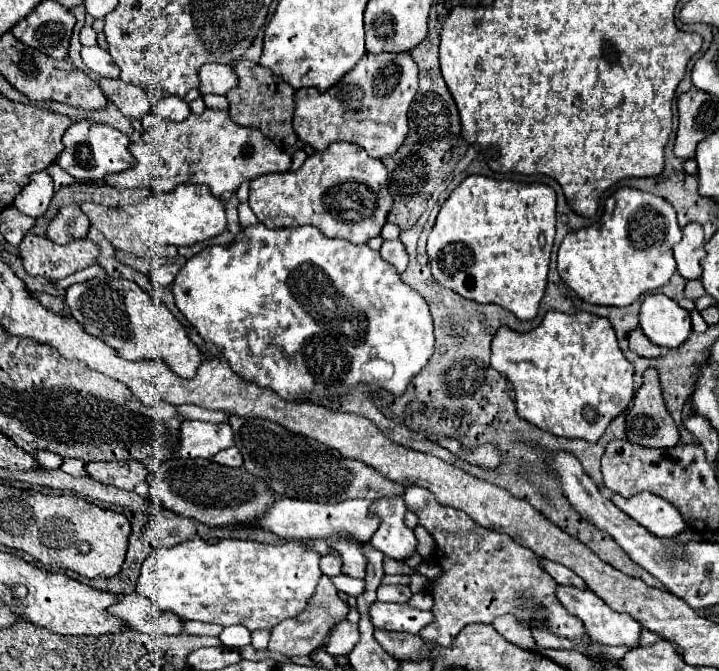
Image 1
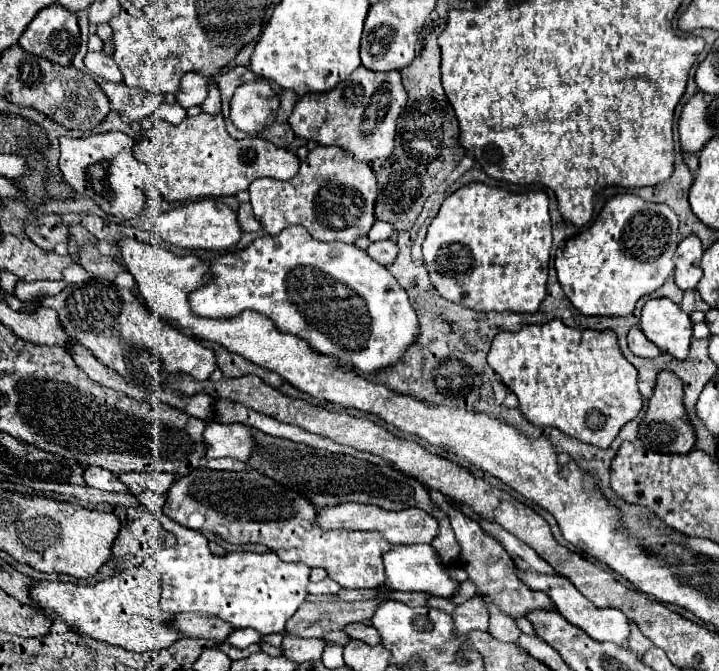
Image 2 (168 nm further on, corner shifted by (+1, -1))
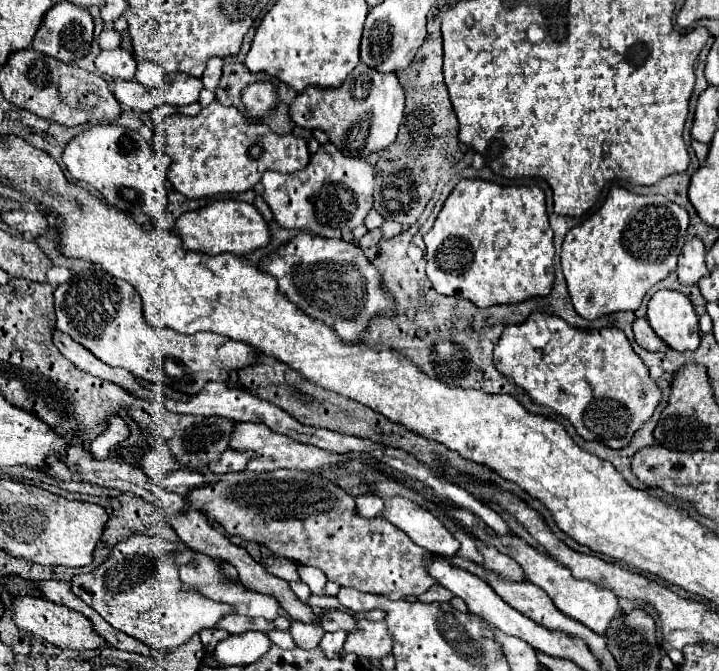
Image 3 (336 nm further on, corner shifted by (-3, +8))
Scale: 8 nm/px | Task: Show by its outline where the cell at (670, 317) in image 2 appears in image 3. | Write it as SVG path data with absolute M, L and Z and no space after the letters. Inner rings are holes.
M656 291L648 303L646 315L654 333L674 351L694 351L700 345L698 315L686 295L680 291Z

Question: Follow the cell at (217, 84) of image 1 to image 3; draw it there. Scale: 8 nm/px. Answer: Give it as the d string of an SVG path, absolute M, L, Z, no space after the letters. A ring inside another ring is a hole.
M172 73L172 75L164 75L160 89L164 91L164 103L180 107L198 101L202 81L188 73Z

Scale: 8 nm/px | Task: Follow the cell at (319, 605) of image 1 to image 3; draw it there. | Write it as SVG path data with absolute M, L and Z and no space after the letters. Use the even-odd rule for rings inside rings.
M434 585L432 589L428 589L424 595L420 595L420 601L424 603L434 603L434 601L450 601L454 599L454 593L448 591L446 587L442 585Z

